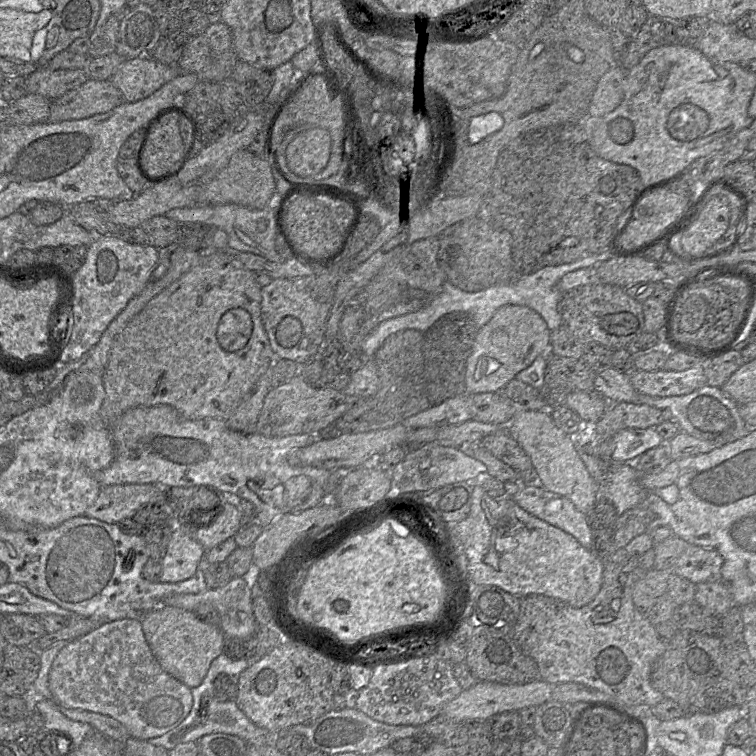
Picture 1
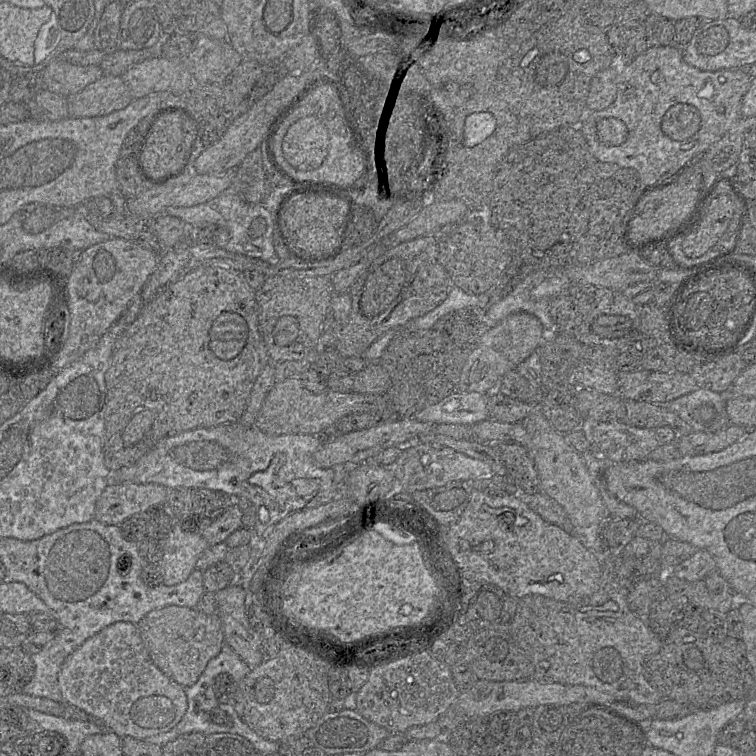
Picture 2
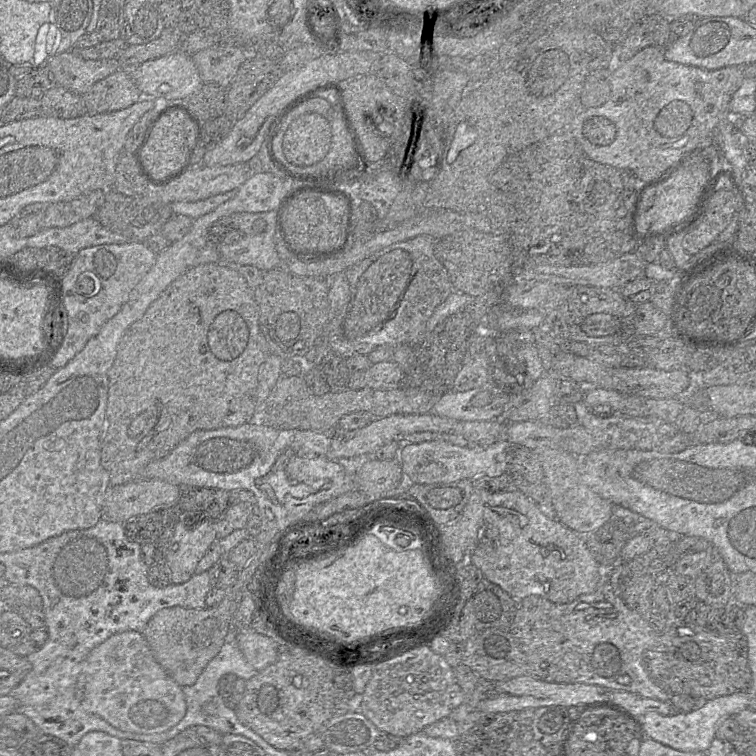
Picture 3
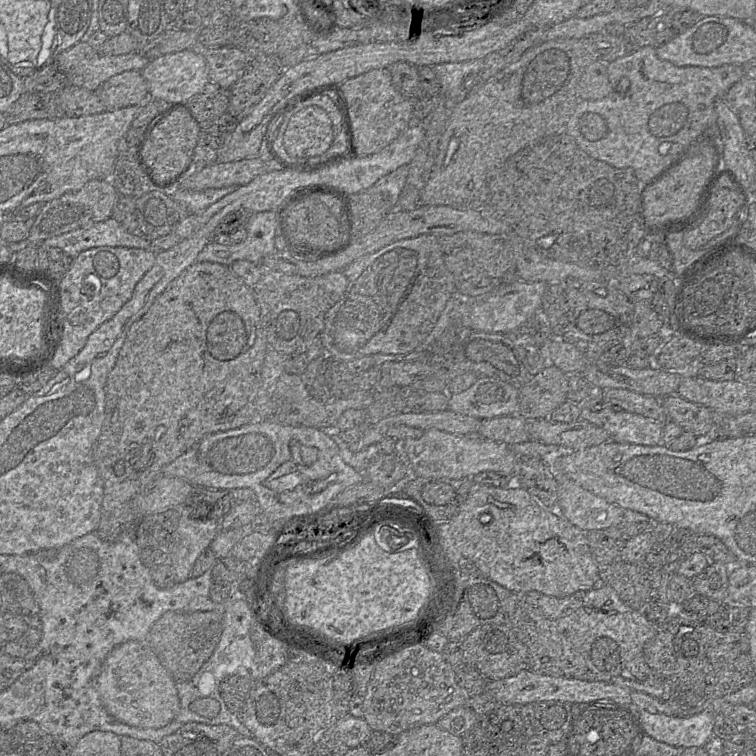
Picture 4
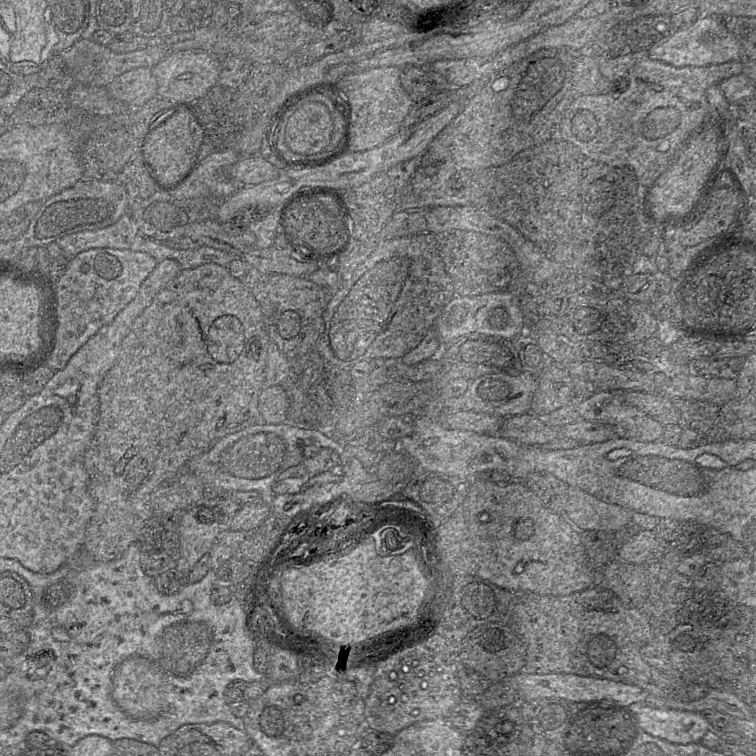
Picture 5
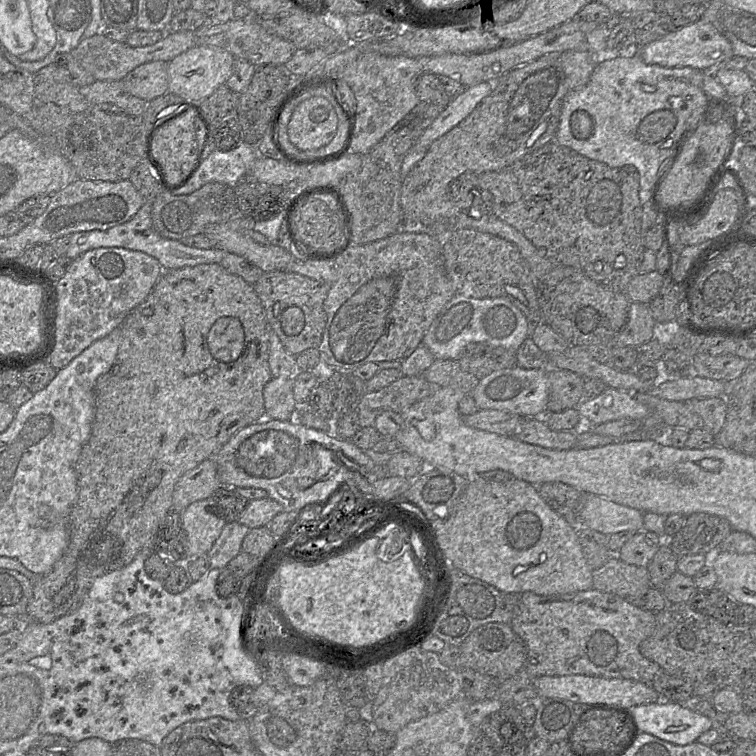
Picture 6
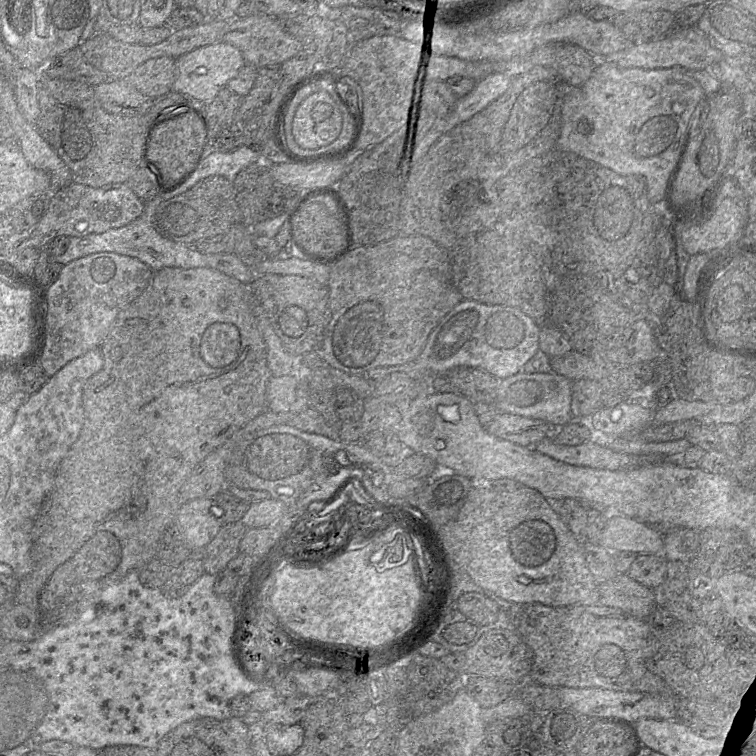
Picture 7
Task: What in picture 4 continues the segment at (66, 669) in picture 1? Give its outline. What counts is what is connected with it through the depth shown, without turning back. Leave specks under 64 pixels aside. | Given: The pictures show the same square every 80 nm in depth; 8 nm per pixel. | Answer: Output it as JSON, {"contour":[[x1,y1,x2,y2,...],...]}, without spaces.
{"contour":[[130,640,117,645,92,680,106,711,117,721,139,728,161,728,179,713,176,682,163,667,147,642]]}

